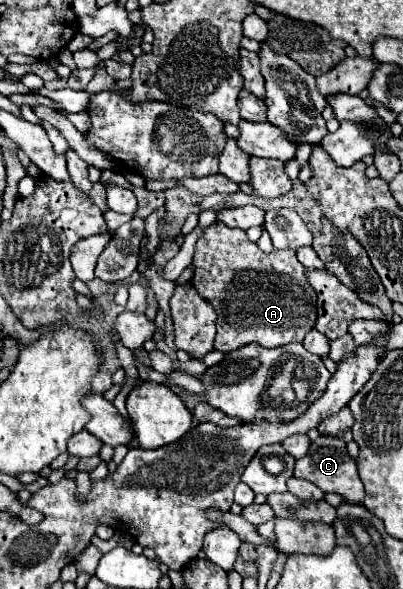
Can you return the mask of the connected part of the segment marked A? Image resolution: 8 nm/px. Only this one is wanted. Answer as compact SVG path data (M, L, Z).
M211 224L195 244L193 266L195 266L195 276L191 284L217 312L217 338L215 338L217 350L233 352L251 342L263 348L279 348L289 342L303 342L305 334L315 328L317 296L311 284L307 282L305 268L297 260L295 252L271 250L265 254L255 242L249 242L243 230L237 230L237 228L231 230L231 228L225 228L225 224L223 226Z

